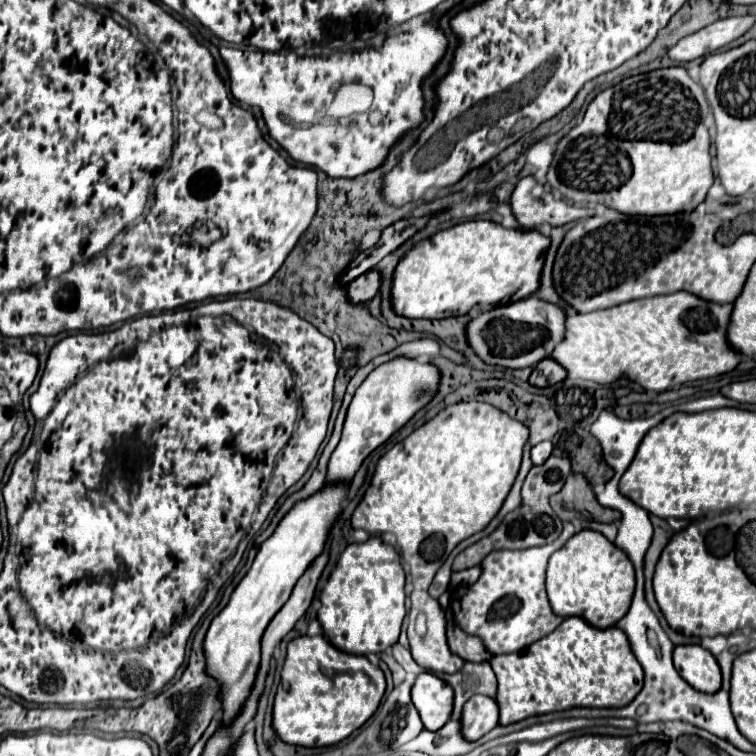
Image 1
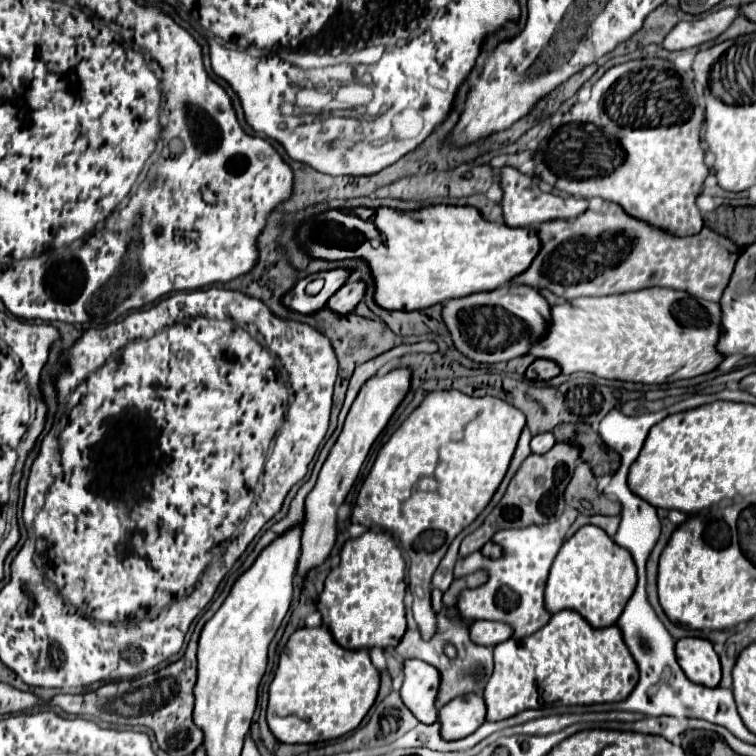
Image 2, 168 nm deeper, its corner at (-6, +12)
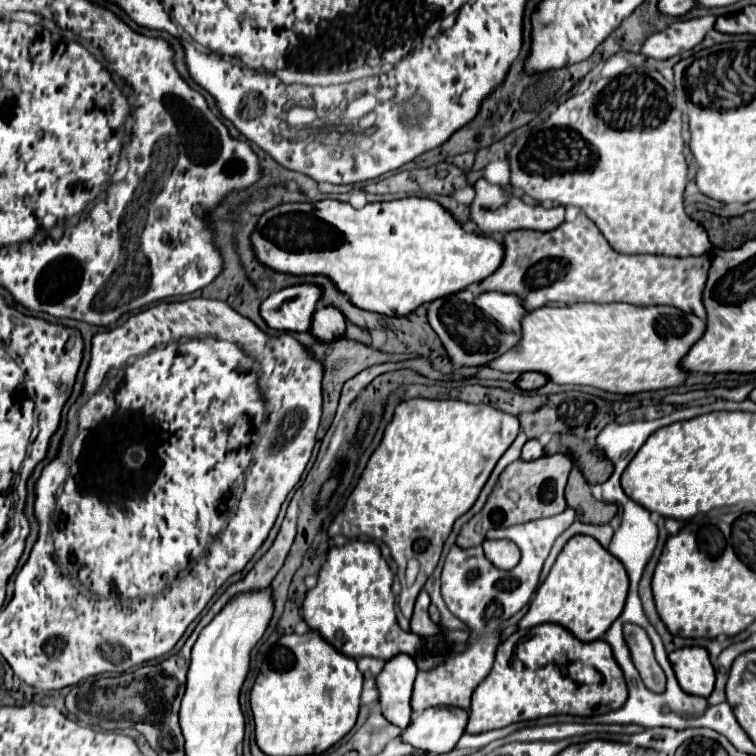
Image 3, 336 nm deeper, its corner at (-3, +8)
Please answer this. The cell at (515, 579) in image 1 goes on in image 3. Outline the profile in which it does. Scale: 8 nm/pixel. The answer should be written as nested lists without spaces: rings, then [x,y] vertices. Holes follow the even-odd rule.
[[[567,508],[565,512],[553,516],[553,518],[543,518],[543,520],[533,520],[527,524],[517,524],[511,528],[493,528],[489,530],[489,540],[499,540],[507,538],[515,542],[521,550],[521,560],[513,570],[499,570],[491,566],[491,562],[485,558],[483,548],[467,548],[459,550],[457,546],[451,548],[443,572],[441,572],[441,594],[447,604],[447,608],[463,620],[471,628],[471,638],[469,638],[469,650],[463,654],[457,654],[443,662],[439,668],[431,672],[419,672],[415,680],[415,696],[411,700],[413,712],[423,712],[429,706],[457,706],[469,710],[471,706],[471,696],[475,688],[483,682],[483,678],[489,674],[495,659],[495,650],[502,642],[500,639],[501,620],[511,618],[517,614],[523,606],[527,606],[537,590],[539,576],[543,562],[551,550],[551,544],[557,540],[559,534],[563,534],[571,524],[575,522],[575,510]],[[477,570],[479,578],[473,582],[467,582],[467,572]]]

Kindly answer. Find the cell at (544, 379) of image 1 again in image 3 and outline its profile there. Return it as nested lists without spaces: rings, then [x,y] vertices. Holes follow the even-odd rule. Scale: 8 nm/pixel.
[[[523,372],[519,378],[517,378],[517,386],[521,388],[521,390],[537,390],[537,388],[541,388],[541,386],[545,386],[547,384],[547,376],[545,374],[539,374],[539,372]]]

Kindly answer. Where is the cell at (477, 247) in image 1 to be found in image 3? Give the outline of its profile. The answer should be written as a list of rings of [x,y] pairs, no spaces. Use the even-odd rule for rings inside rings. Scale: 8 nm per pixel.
[[[403,198],[353,208],[347,202],[321,200],[303,204],[281,204],[265,212],[251,234],[261,264],[285,274],[323,274],[345,292],[355,306],[383,316],[407,316],[421,304],[461,292],[471,284],[489,278],[503,262],[503,244],[479,232],[465,232],[463,226],[439,202],[427,198]]]

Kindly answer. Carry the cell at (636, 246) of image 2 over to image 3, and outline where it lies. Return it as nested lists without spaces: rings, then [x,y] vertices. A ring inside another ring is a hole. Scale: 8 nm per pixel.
[[[583,212],[577,214],[573,222],[563,222],[559,228],[549,232],[537,232],[537,230],[513,230],[507,232],[503,238],[505,244],[505,260],[501,268],[491,274],[487,280],[483,280],[481,290],[495,290],[503,294],[517,294],[523,298],[525,308],[535,310],[539,306],[545,306],[547,302],[629,302],[635,306],[651,306],[651,304],[669,304],[683,312],[695,312],[699,318],[707,318],[707,310],[703,306],[703,290],[707,282],[707,272],[711,268],[711,252],[705,252],[701,256],[651,256],[651,254],[639,254],[639,256],[627,256],[615,252],[601,230],[595,226],[593,220],[589,220]]]

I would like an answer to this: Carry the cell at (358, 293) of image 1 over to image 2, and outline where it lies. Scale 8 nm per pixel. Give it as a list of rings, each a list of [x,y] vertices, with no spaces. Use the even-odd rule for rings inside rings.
[[[346,282],[328,302],[326,302],[326,306],[334,312],[334,314],[338,314],[338,316],[346,316],[346,314],[350,314],[350,312],[354,312],[354,308],[356,308],[356,304],[362,300],[362,296],[364,296],[364,282]]]

